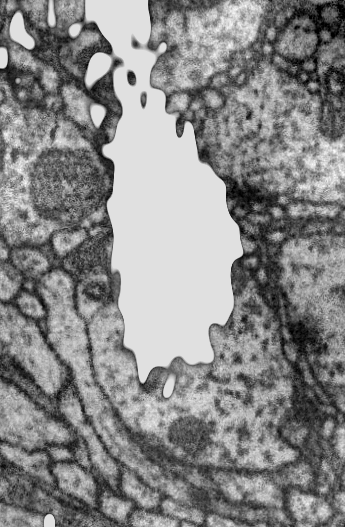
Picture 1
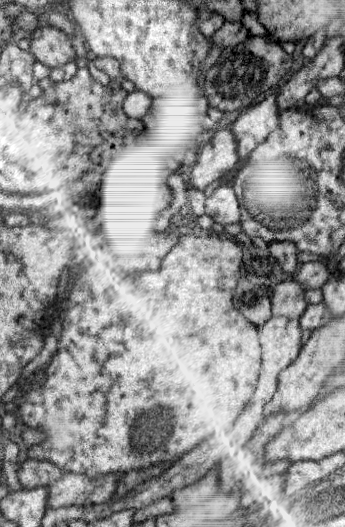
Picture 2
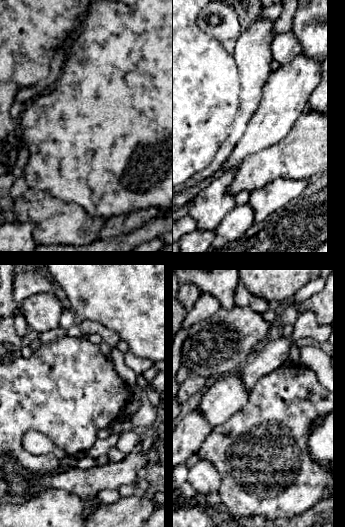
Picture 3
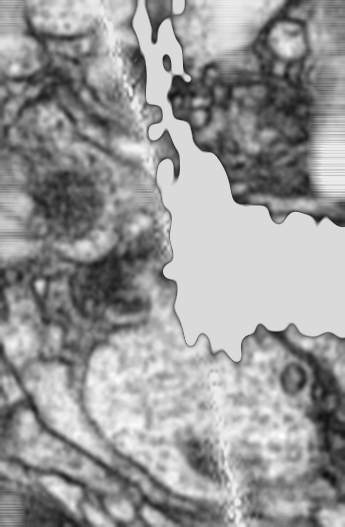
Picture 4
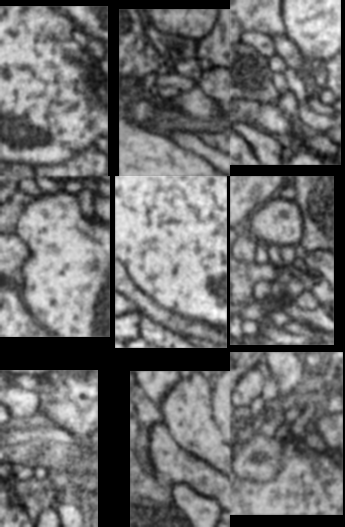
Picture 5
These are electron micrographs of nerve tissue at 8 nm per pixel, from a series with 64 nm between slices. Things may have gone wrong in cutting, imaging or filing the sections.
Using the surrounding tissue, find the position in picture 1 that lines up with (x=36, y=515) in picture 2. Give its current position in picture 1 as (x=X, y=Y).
(x=304, y=521)

